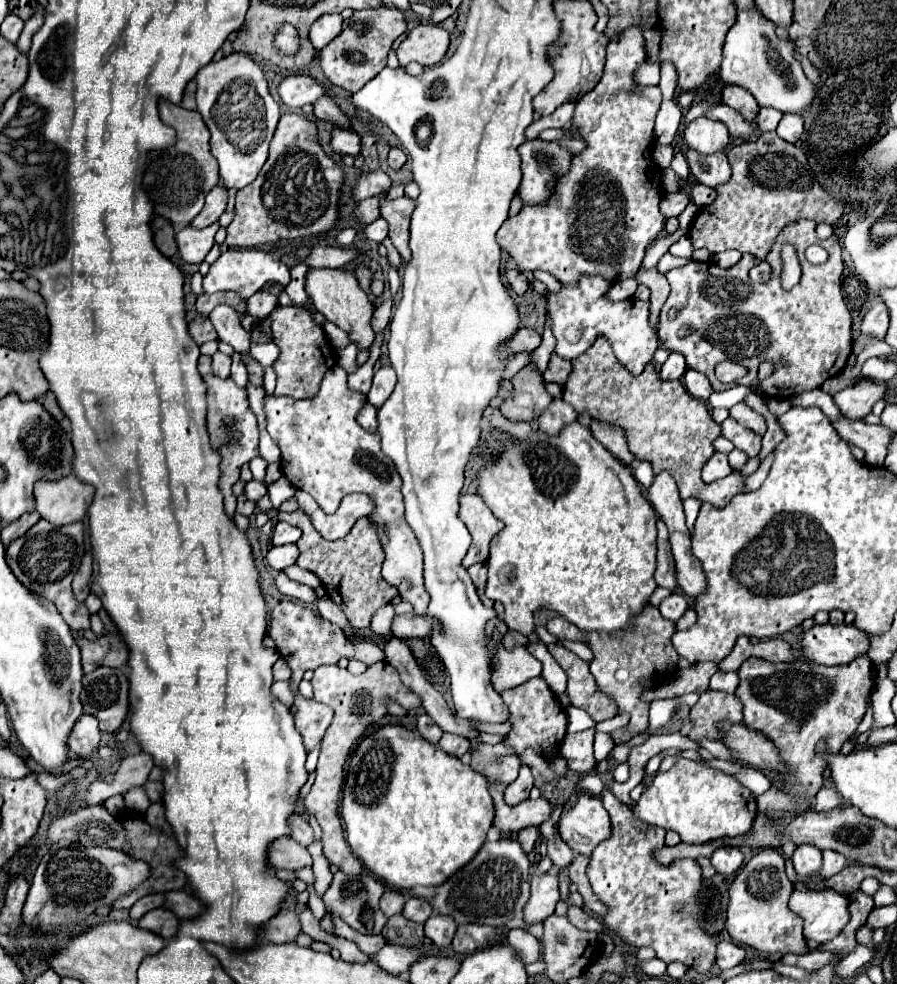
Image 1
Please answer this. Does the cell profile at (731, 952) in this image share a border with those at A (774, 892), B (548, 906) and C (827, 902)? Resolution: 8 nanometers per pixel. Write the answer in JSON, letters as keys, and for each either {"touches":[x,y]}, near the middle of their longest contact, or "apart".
{"A":{"touches":[740,944]},"B":"apart","C":"apart"}

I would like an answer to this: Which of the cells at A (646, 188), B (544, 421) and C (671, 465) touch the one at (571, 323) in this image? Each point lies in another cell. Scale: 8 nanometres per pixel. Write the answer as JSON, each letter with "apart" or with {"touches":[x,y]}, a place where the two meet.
{"A":{"touches":[588,275]},"B":"apart","C":{"touches":[615,356]}}

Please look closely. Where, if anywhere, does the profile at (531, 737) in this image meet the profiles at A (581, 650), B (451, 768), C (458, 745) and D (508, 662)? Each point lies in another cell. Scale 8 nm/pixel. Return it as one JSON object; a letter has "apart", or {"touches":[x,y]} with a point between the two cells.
{"A":"apart","B":"apart","C":"apart","D":{"touches":[520,684]}}

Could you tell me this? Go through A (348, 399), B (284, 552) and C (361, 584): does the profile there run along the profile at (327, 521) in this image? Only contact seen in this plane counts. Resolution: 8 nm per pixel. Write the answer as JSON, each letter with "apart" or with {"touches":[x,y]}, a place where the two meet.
{"A":{"touches":[340,502]},"B":"apart","C":{"touches":[320,532]}}

